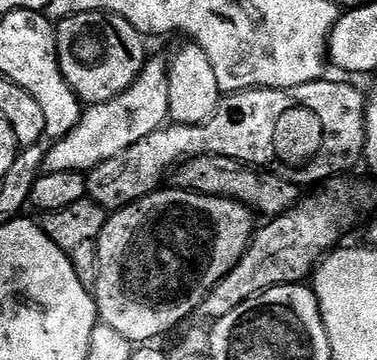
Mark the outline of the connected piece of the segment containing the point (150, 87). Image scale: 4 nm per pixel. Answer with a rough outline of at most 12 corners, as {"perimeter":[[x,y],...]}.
{"perimeter":[[149,58],[44,152],[43,170],[90,172],[169,122],[168,63]]}

